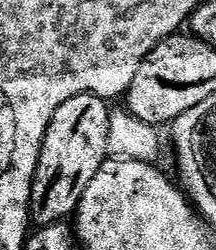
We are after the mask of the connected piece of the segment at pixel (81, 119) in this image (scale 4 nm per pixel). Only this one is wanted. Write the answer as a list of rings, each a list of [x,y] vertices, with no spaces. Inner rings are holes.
[[[78,95],[65,101],[53,115],[31,191],[33,219],[39,227],[70,220],[78,212],[81,197],[85,197],[85,189],[89,189],[89,181],[97,177],[97,169],[101,169],[109,157],[111,113],[108,100],[96,95]]]

